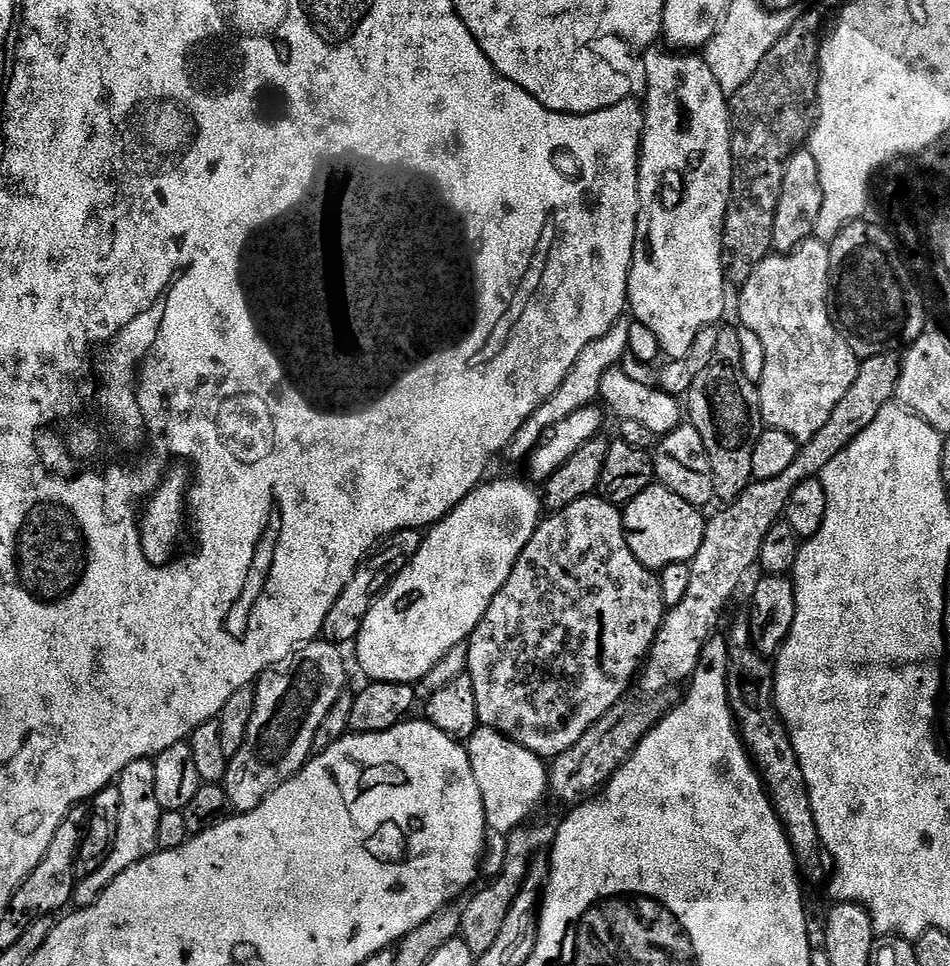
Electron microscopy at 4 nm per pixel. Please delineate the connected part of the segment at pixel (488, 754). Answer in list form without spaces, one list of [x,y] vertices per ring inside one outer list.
[[[483,726],[466,741],[466,747],[478,790],[484,799],[488,827],[493,833],[509,834],[529,819],[527,816],[543,802],[547,792],[549,795],[549,765],[529,748]]]

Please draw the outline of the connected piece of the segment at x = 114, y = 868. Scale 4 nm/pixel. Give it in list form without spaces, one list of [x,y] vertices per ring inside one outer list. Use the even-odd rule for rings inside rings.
[[[151,759],[135,760],[122,770],[122,774],[115,781],[114,787],[122,798],[122,806],[118,806],[118,834],[112,843],[112,849],[108,851],[107,858],[94,870],[94,874],[82,876],[77,879],[76,889],[72,895],[72,904],[76,908],[85,908],[94,902],[130,866],[142,862],[152,855],[158,848],[158,818],[161,808],[158,806],[158,794],[154,794],[154,763]]]

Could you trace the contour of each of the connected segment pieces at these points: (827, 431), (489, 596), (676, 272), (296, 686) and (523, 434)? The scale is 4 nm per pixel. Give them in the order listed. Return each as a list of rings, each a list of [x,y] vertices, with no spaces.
[[[883,352],[877,356],[869,356],[863,361],[856,375],[854,386],[846,390],[842,402],[834,406],[834,414],[830,414],[830,422],[814,434],[814,438],[800,444],[798,454],[787,470],[778,474],[778,478],[765,480],[753,479],[746,491],[736,500],[725,503],[716,517],[709,519],[704,526],[702,546],[696,557],[691,560],[690,587],[686,590],[686,598],[678,602],[678,606],[667,609],[664,621],[656,641],[648,651],[648,658],[638,677],[641,693],[664,694],[667,688],[675,684],[683,685],[696,675],[696,667],[702,658],[702,650],[710,637],[717,635],[720,619],[732,600],[732,595],[740,588],[744,575],[753,567],[757,567],[762,544],[775,524],[782,520],[788,511],[790,494],[794,494],[802,482],[814,480],[830,466],[833,458],[838,458],[874,418],[878,418],[878,410],[882,406],[893,403],[902,360],[896,352]]]
[[[527,479],[524,480],[496,480],[493,484],[488,484],[489,482],[481,483],[480,487],[475,488],[450,515],[445,516],[444,519],[439,520],[437,524],[427,529],[418,554],[414,554],[412,561],[393,578],[390,587],[374,602],[374,606],[366,614],[366,622],[362,622],[362,630],[358,634],[358,638],[354,641],[356,660],[360,663],[361,670],[368,675],[367,679],[369,681],[381,680],[382,682],[415,685],[423,676],[430,674],[432,667],[446,654],[450,654],[450,650],[454,650],[454,646],[465,643],[468,637],[472,635],[472,632],[478,626],[478,622],[482,622],[490,602],[494,602],[498,590],[502,590],[502,586],[506,586],[506,578],[510,578],[510,570],[514,570],[514,562],[518,562],[522,550],[526,550],[530,538],[536,533],[536,527],[540,525],[542,519],[541,493],[537,489],[535,492],[531,488],[533,485]]]
[[[649,50],[644,54],[644,83],[642,107],[644,110],[644,137],[640,140],[640,209],[638,210],[638,226],[636,227],[636,245],[632,255],[632,265],[628,275],[628,308],[633,312],[635,323],[647,326],[658,338],[658,346],[665,357],[673,360],[683,358],[694,343],[694,338],[703,327],[711,324],[719,325],[724,316],[724,220],[728,217],[728,203],[732,197],[732,117],[730,100],[718,86],[718,78],[710,71],[710,66],[700,54],[681,54],[676,50],[656,52]]]
[[[317,638],[296,649],[288,659],[267,668],[257,679],[254,718],[242,750],[228,761],[222,781],[229,805],[237,813],[254,810],[282,782],[296,775],[313,755],[314,734],[322,726],[322,718],[330,714],[330,706],[349,687],[348,664],[339,647]]]
[[[627,319],[617,320],[613,328],[606,330],[606,334],[602,334],[602,338],[594,338],[594,342],[590,342],[590,346],[586,346],[586,350],[578,354],[578,362],[574,362],[562,386],[558,386],[558,390],[554,390],[554,394],[550,394],[550,398],[546,398],[546,402],[542,402],[542,406],[538,406],[538,410],[534,410],[534,414],[530,414],[530,418],[522,422],[522,426],[518,426],[518,434],[514,434],[514,438],[510,438],[510,442],[504,447],[503,459],[508,459],[512,464],[518,463],[519,460],[520,463],[525,461],[533,449],[540,445],[540,441],[547,436],[548,431],[558,426],[558,422],[570,418],[570,414],[575,414],[578,410],[597,403],[602,378],[606,378],[608,371],[621,363],[620,359],[628,356],[628,339],[630,338],[628,326]]]

